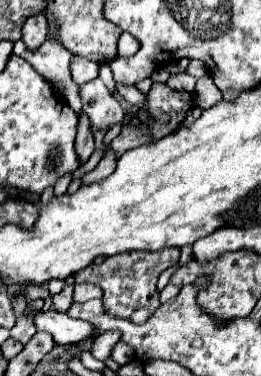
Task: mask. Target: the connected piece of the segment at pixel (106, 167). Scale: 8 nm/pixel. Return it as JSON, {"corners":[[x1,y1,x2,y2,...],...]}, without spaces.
{"corners":[[108,148,108,150,106,150,106,154,102,156,102,160,98,162,98,166,96,166,92,172,88,172,88,174,84,174,84,176,82,176,82,184,98,182,98,180,106,178,108,174,112,174,112,172,114,172,114,168,116,168,116,160,118,160,116,152,112,152,112,148]]}

